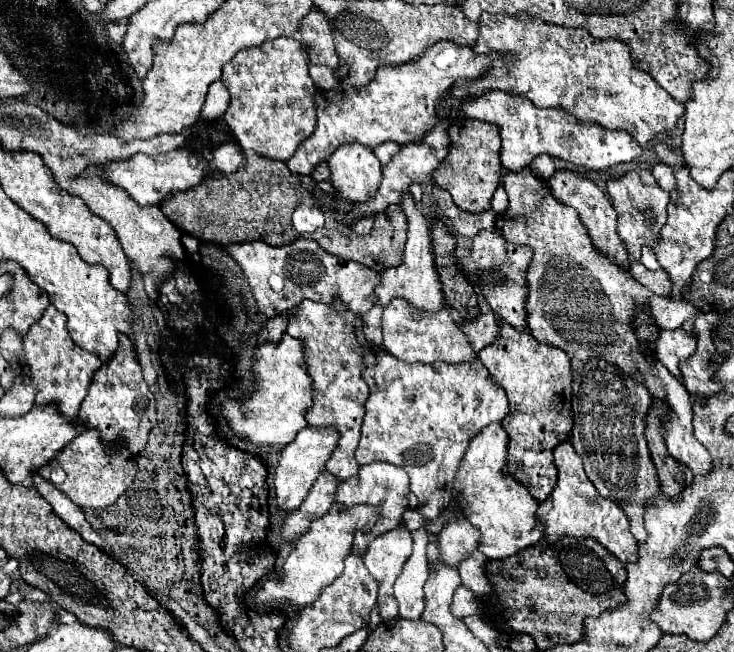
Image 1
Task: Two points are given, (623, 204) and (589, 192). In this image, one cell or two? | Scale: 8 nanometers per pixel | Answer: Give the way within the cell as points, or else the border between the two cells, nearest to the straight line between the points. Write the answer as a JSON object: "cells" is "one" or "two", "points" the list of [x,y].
{"cells":"two","points":[[603,188],[614,210],[617,212],[617,231],[626,245],[631,262]]}

